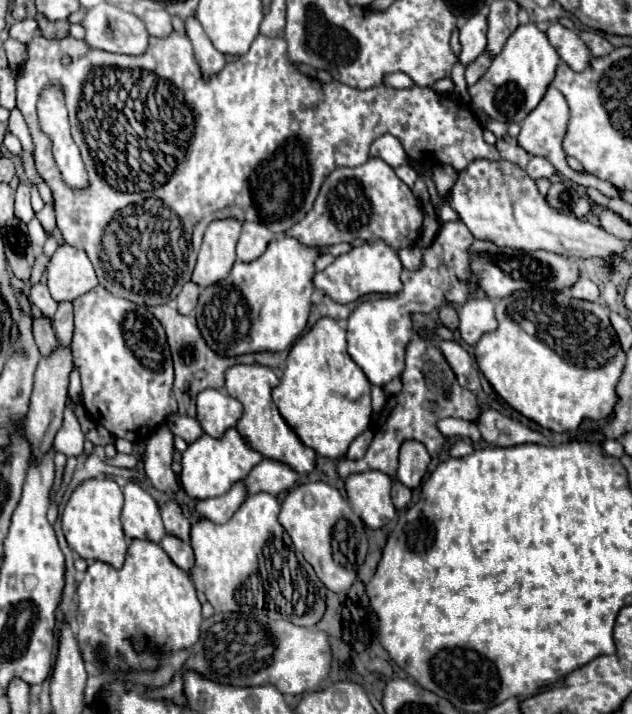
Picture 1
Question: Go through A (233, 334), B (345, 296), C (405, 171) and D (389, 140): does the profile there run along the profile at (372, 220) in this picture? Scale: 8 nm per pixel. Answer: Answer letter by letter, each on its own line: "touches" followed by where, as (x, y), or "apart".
A: touches (305, 243)
B: touches (381, 239)
C: touches (401, 179)
D: touches (383, 160)

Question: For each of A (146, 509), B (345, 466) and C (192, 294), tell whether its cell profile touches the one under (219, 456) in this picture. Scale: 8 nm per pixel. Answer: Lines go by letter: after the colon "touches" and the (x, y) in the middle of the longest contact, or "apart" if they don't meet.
A: apart
B: apart
C: apart

